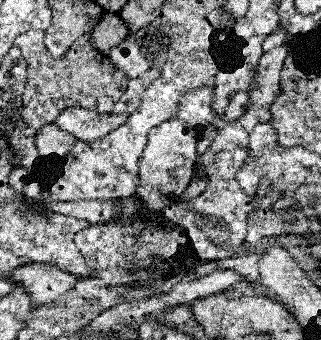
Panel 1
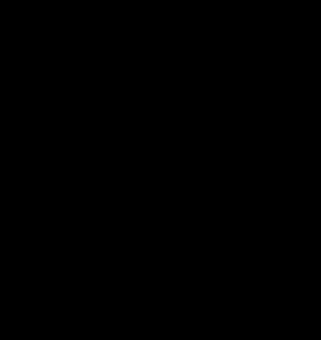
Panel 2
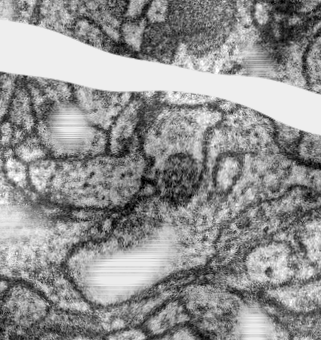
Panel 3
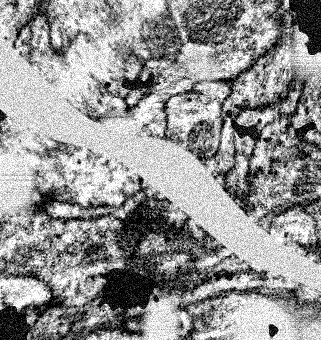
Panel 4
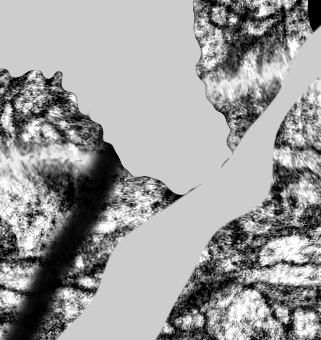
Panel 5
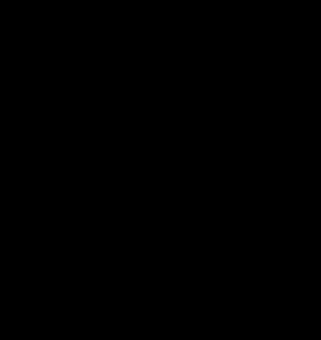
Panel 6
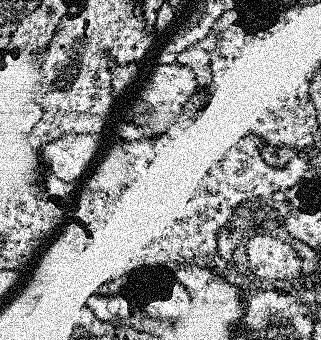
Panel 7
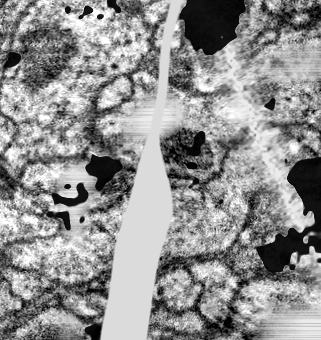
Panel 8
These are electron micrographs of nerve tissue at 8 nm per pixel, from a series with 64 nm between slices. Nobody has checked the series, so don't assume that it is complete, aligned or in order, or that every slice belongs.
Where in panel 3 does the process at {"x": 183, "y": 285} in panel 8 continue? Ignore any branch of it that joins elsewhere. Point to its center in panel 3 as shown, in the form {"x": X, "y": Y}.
{"x": 163, "y": 321}

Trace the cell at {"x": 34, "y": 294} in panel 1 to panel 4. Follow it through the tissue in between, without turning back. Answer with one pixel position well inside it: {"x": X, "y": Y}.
{"x": 10, "y": 296}

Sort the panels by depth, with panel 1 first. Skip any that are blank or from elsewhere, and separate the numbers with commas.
1, 4, 5, 3, 7, 8

